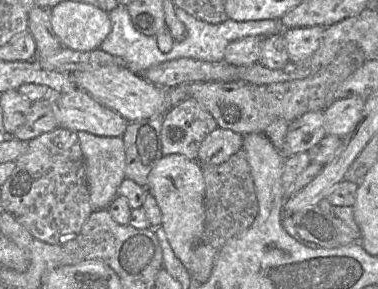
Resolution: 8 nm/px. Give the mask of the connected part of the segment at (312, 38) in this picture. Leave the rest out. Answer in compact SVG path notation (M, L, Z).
M320 26L285 29L282 36L289 61L302 61L312 55L320 45L324 29Z

